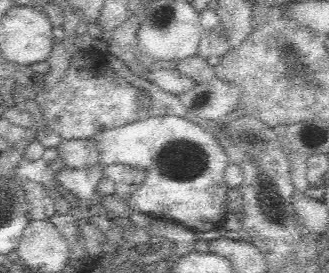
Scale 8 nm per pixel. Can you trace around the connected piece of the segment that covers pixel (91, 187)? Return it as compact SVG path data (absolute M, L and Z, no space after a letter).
M102 162L86 168L63 167L55 174L58 189L77 199L90 198L96 191L103 176L105 165Z

